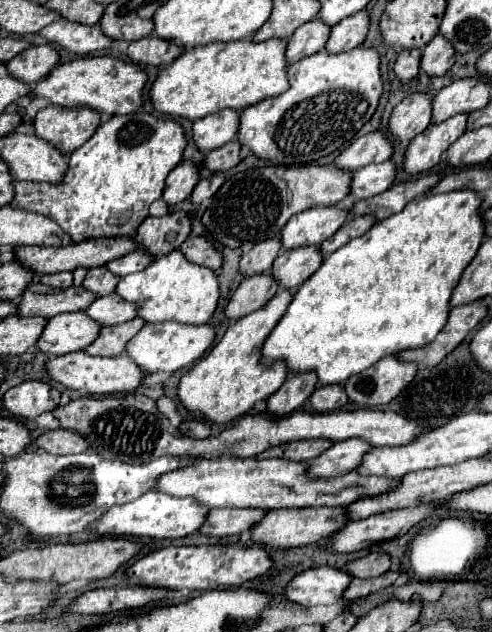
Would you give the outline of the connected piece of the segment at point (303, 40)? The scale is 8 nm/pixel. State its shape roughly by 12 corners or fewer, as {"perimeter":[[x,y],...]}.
{"perimeter":[[302,24],[288,40],[288,62],[324,50],[330,26]]}

